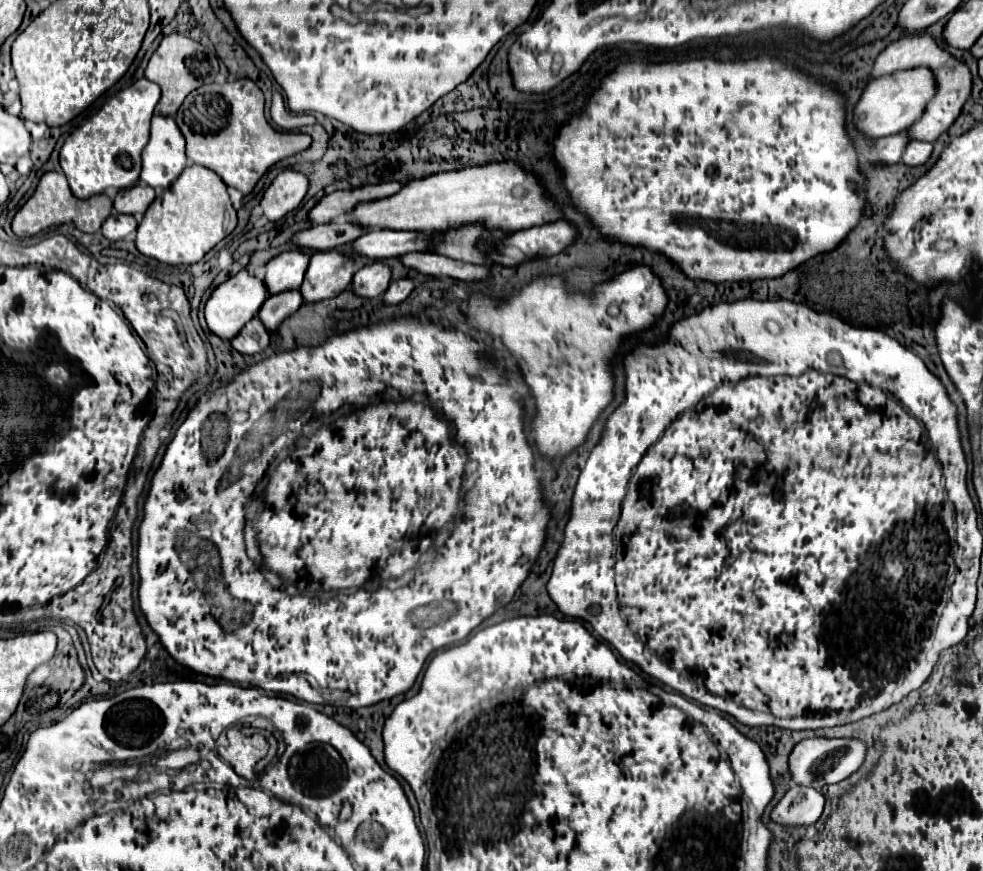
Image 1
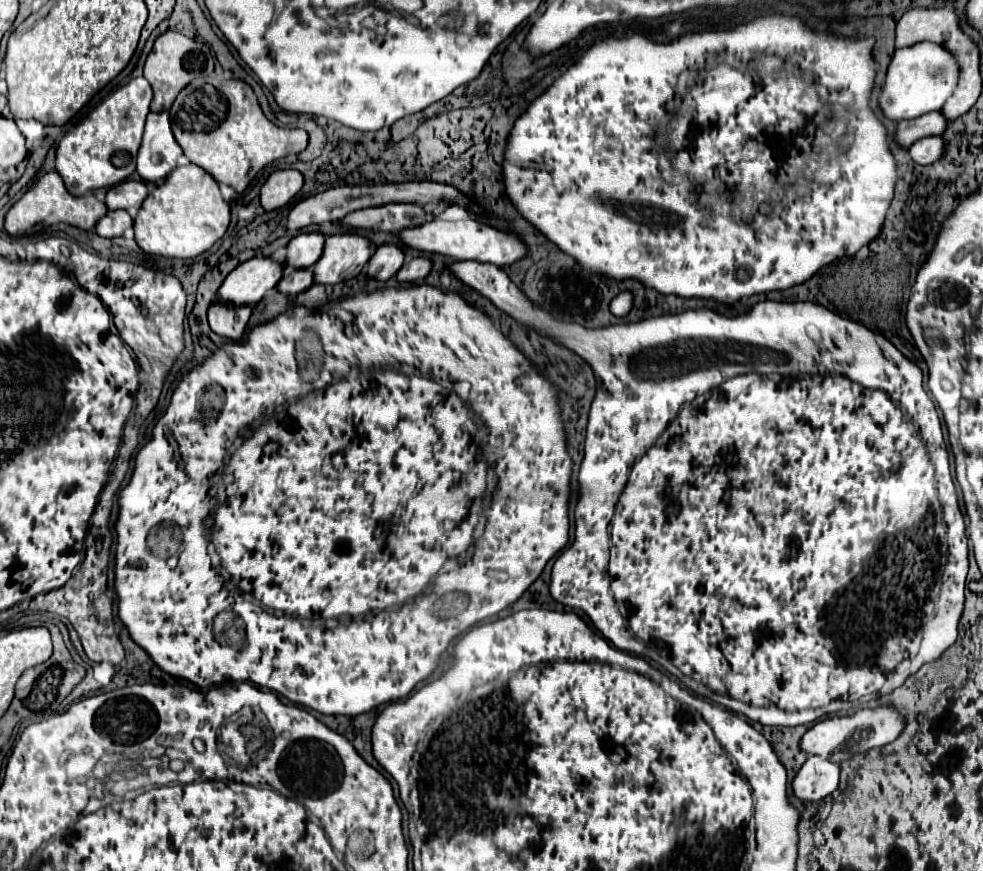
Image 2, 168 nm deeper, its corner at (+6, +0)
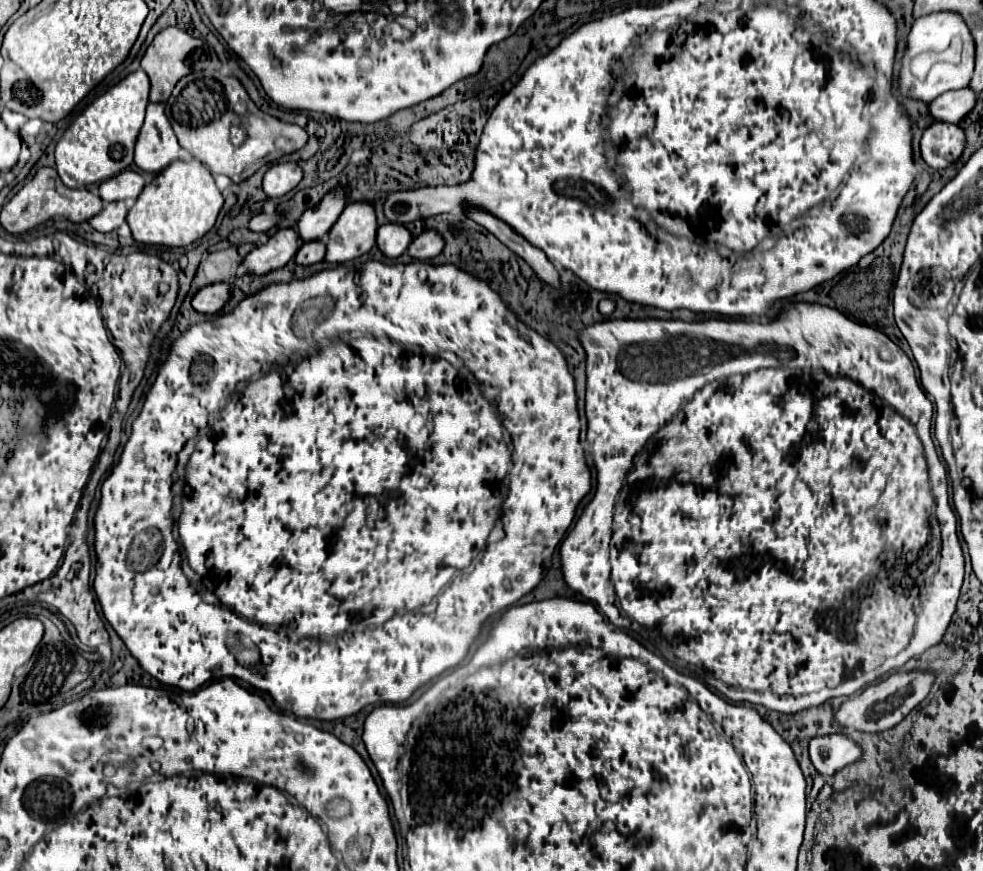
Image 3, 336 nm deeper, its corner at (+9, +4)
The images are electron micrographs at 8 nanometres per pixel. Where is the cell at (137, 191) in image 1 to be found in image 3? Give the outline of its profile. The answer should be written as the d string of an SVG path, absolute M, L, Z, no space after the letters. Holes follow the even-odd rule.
M123 170L115 178L109 178L99 186L99 196L103 202L115 202L115 200L127 200L137 198L145 186L145 180L139 172Z

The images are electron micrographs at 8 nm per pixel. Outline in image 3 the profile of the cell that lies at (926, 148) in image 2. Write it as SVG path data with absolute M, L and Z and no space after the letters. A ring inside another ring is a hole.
M935 122L921 138L923 160L931 168L947 168L959 160L965 150L965 132L957 124Z

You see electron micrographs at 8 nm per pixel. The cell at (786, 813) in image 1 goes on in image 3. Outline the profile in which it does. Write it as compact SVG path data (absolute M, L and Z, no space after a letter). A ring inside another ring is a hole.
M835 732L827 736L815 736L809 742L811 760L821 774L835 774L847 764L855 764L863 756L863 748L853 742L849 734Z

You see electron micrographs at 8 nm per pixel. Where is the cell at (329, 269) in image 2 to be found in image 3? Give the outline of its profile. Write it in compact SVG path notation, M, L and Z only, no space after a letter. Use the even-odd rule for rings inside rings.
M349 202L327 234L325 260L343 264L367 254L375 244L377 218L371 202Z

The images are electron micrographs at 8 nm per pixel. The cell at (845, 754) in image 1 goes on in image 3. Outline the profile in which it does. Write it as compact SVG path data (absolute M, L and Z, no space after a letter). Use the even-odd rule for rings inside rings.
M911 670L911 672L893 672L885 680L869 684L861 696L853 696L841 704L835 712L835 722L845 728L853 730L867 730L867 732L883 732L899 724L919 702L927 698L931 686L935 682L935 672L931 670Z

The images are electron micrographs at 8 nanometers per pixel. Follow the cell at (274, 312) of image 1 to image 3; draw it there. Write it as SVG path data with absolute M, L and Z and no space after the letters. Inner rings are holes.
M311 240L311 242L301 244L301 248L297 250L297 256L295 256L295 262L303 264L303 266L309 266L309 264L321 262L323 258L325 258L323 240Z

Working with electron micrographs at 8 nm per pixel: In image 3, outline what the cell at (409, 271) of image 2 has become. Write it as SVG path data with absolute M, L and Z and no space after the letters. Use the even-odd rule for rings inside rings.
M435 230L419 232L409 244L409 256L415 260L431 260L443 250L443 238Z

